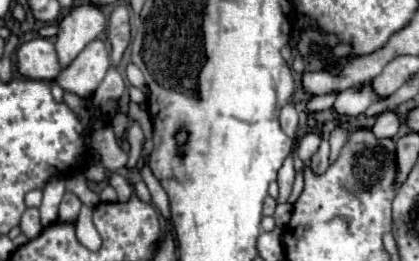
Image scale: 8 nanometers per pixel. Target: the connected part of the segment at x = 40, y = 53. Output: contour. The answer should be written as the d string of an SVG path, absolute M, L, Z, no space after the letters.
M42 37L22 43L16 49L16 71L24 79L40 79L40 81L56 79L60 73L60 65L56 59L54 43Z

